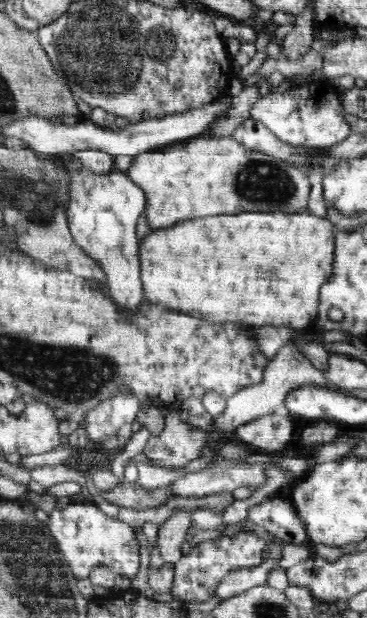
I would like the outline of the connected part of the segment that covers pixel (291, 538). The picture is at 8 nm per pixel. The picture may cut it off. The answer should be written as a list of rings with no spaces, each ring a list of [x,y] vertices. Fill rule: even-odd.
[[[277,496],[249,509],[251,524],[269,535],[279,535],[284,543],[301,545],[308,542],[307,532],[290,499]]]

